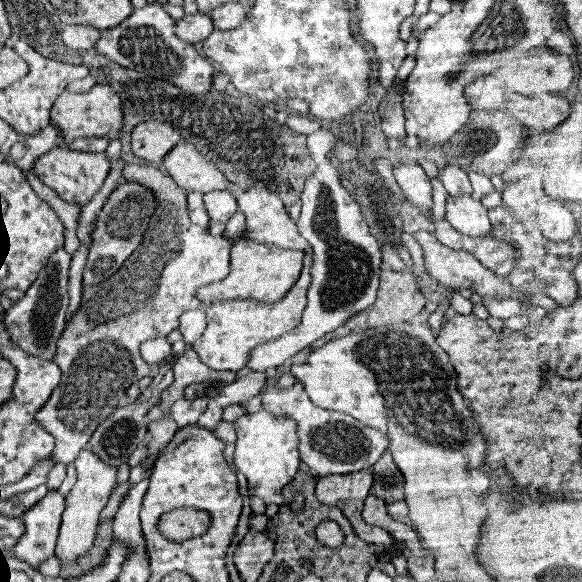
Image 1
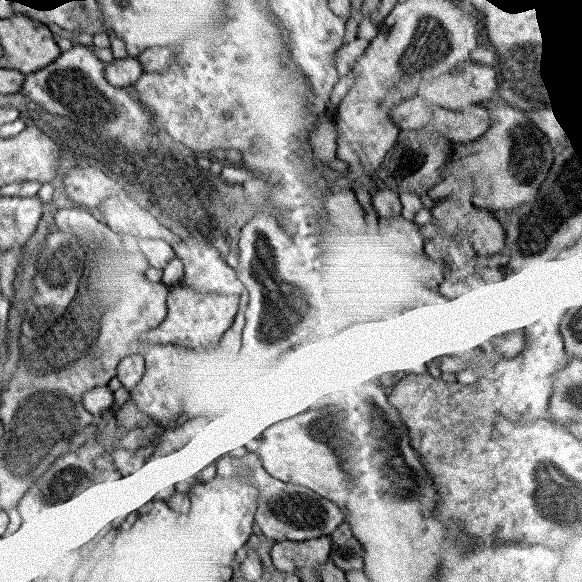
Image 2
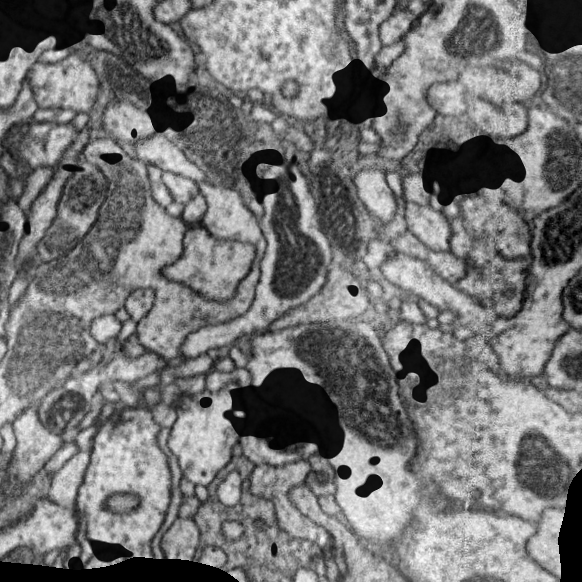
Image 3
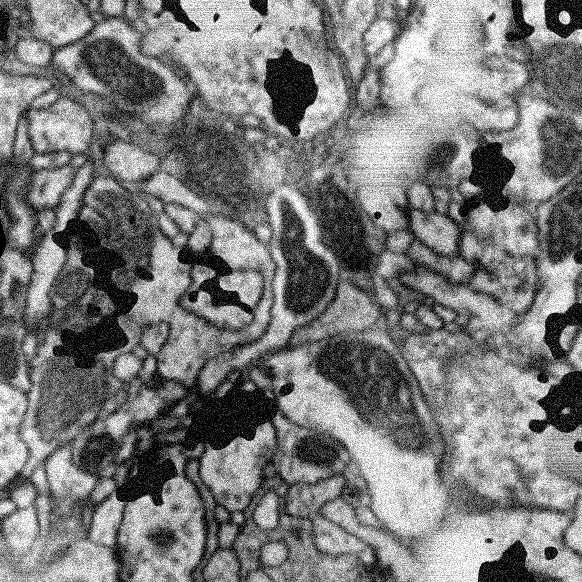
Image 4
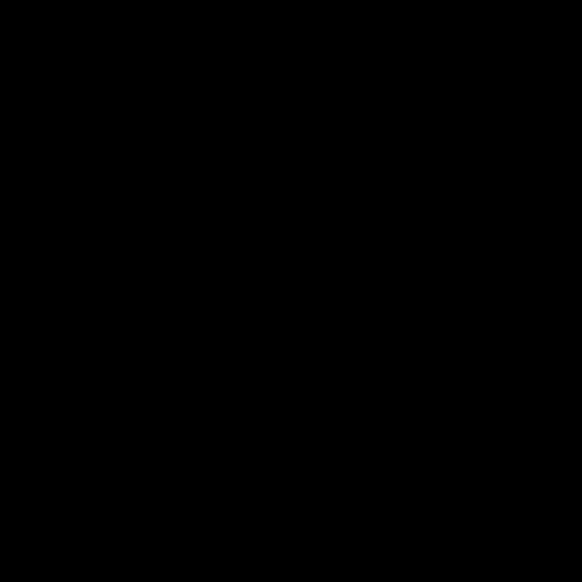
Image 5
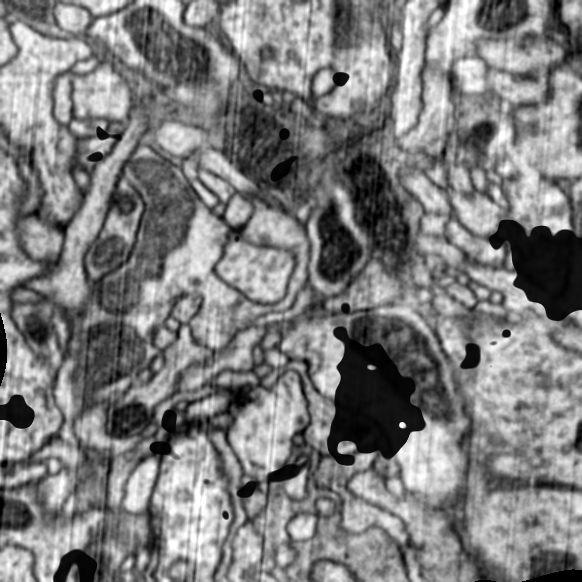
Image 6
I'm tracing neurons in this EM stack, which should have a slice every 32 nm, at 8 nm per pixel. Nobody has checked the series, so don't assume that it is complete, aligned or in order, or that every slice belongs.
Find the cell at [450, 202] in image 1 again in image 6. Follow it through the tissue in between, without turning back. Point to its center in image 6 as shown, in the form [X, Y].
[479, 214]

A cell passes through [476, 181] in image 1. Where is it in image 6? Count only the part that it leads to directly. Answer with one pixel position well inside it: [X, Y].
[480, 181]

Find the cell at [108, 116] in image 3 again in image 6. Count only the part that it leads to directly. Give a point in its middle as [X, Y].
[180, 139]

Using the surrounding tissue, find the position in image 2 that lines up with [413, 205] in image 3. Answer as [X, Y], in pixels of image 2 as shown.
[386, 221]

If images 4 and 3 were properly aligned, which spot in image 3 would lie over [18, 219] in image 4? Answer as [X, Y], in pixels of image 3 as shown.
[16, 170]

